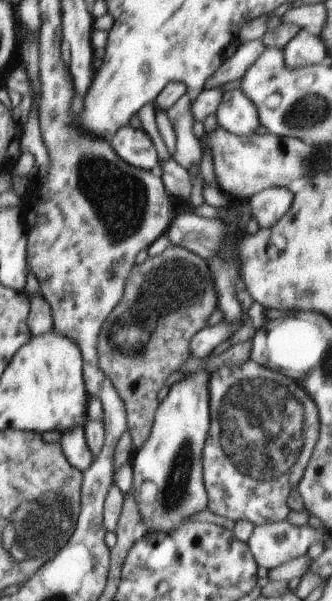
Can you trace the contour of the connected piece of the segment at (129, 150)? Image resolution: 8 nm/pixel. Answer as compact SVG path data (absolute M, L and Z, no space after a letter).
M127 125L127 128L114 132L107 141L117 158L121 158L129 166L150 171L158 164L153 142L140 128L135 129Z

